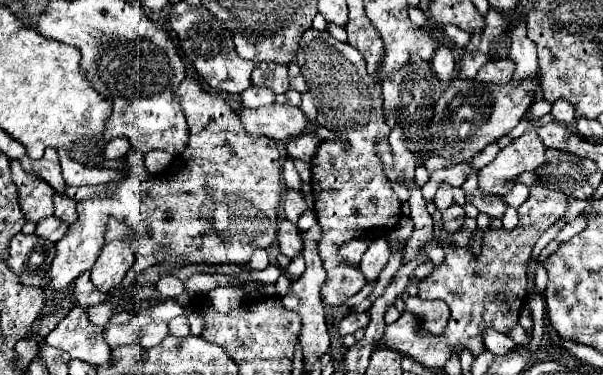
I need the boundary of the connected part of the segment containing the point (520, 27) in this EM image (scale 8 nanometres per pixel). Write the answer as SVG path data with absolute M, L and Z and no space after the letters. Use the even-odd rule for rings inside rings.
M518 21L512 29L512 47L508 57L514 63L514 75L510 83L520 83L520 79L534 79L538 75L536 45L528 39L524 21Z

